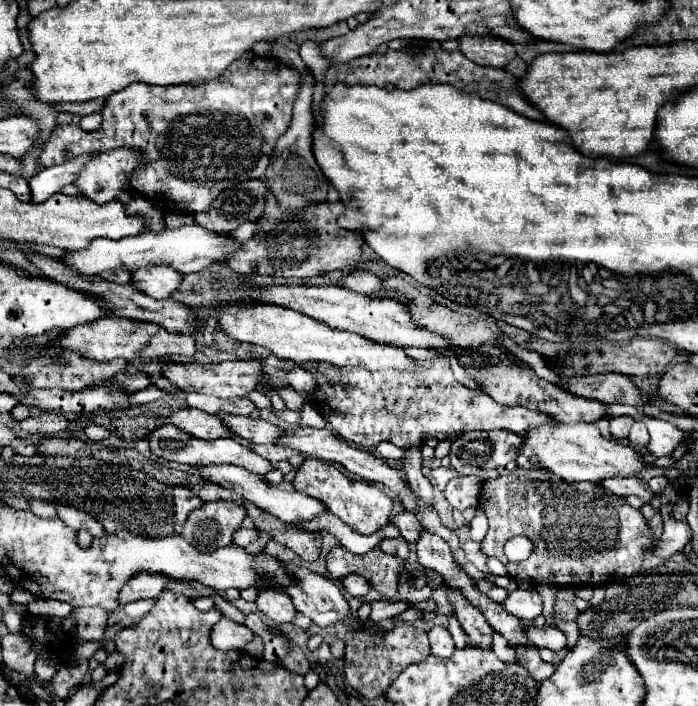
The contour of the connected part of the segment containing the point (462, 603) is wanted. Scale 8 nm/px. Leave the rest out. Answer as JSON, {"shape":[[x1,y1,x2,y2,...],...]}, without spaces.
{"shape":[[445,584,447,590,447,598,453,606,453,612,461,624,461,628,467,632,467,636,471,638,471,644,477,646,485,646,491,648,491,636,493,636,493,628,487,624,487,620,483,618,483,612,479,608,475,608,461,590,451,588]]}

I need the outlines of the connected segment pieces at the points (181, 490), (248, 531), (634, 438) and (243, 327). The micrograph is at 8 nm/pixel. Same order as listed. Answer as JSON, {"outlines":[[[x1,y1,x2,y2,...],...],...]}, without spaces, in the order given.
{"outlines":[[[181,484,173,486,173,500,175,500,175,508,177,508,177,514,175,514,175,532,179,534,185,518,193,510,197,510,203,504,203,500,199,496,195,496,189,486,181,486]],[[241,528,241,530,237,530,237,534,233,534,233,542,243,548,247,548,249,544,253,544,257,540,259,540,259,532,255,528]],[[635,422,633,424,633,430,629,434,629,442,633,444,633,448,637,452,647,452,647,444,649,444,649,436,647,436,647,430,645,430,645,424,643,422]],[[259,304,259,306,227,306,219,314,219,328,227,332,231,338,239,342,251,342,261,344,271,354,283,360,293,360,297,364,303,362,327,362,335,366,359,366,365,370,385,370,395,368,401,372,417,372,417,360,407,356,403,348,379,344,369,338,363,338,355,332,331,328,325,322,319,322,315,318,309,318,301,312,283,308,283,306,271,306,271,304]]]}

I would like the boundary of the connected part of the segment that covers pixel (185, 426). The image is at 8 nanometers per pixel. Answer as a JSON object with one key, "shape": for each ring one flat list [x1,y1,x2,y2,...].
{"shape":[[185,408,185,410,175,410,165,418,169,424,175,424,183,432,203,438,203,440,215,440,215,438,227,438,231,436,231,428,215,414,207,414,201,410]]}

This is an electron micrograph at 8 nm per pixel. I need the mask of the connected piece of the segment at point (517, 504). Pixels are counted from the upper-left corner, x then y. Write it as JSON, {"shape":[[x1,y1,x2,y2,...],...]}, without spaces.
{"shape":[[499,476,499,478,493,478,493,480,485,480,481,484,481,496,479,496,479,506,481,510,485,512,487,520,489,520,489,532,485,536,485,540,481,542,481,552,485,556,495,556,499,558,507,572,509,572,509,560,505,558,503,554,503,546,509,538,521,534,521,536,527,536,531,542,533,542,533,552,527,560,523,562,515,562,513,564,513,570,515,572,509,572,507,576,513,578,513,580,529,580,529,582,539,582,539,584,605,584,605,582,613,582,613,580,621,580,621,578,627,578,627,576,633,576,639,572,639,566,643,564,645,560,645,554,647,550,653,548,653,536,651,536,651,526,647,522,647,518,641,514,641,510,635,510,631,508,623,498,615,496,615,494,609,494,603,486,599,484,593,484,593,482,559,482,559,484,553,484,553,482,537,482,537,480,515,480,515,482,509,482,509,478,505,476]]}

